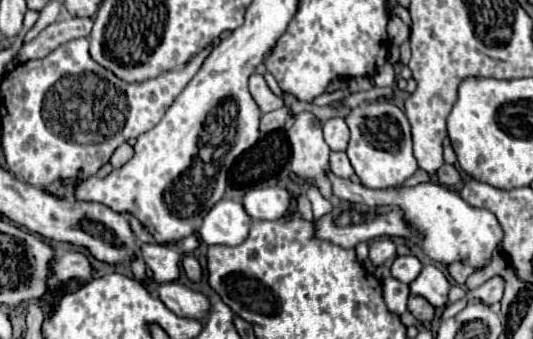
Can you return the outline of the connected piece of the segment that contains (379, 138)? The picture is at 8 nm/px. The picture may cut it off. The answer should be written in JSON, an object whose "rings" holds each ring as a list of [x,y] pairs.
{"rings":[[[390,100],[366,102],[352,108],[344,120],[350,128],[350,142],[348,142],[346,154],[364,186],[392,188],[408,180],[418,170],[416,158],[412,154],[410,122],[402,108],[398,108]]]}

